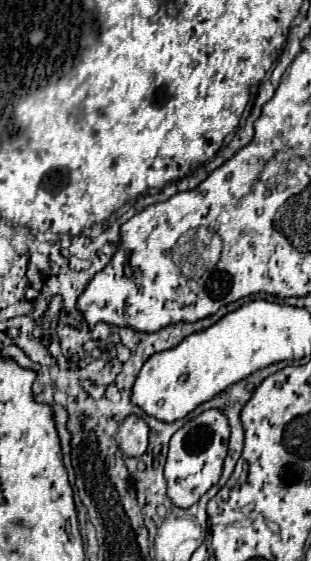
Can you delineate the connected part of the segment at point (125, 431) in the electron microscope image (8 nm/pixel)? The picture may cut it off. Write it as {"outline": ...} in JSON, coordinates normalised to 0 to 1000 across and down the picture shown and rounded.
{"outline":[[[412,742],[379,759],[373,788],[405,813],[457,813],[476,795],[476,756],[444,742]]]}

